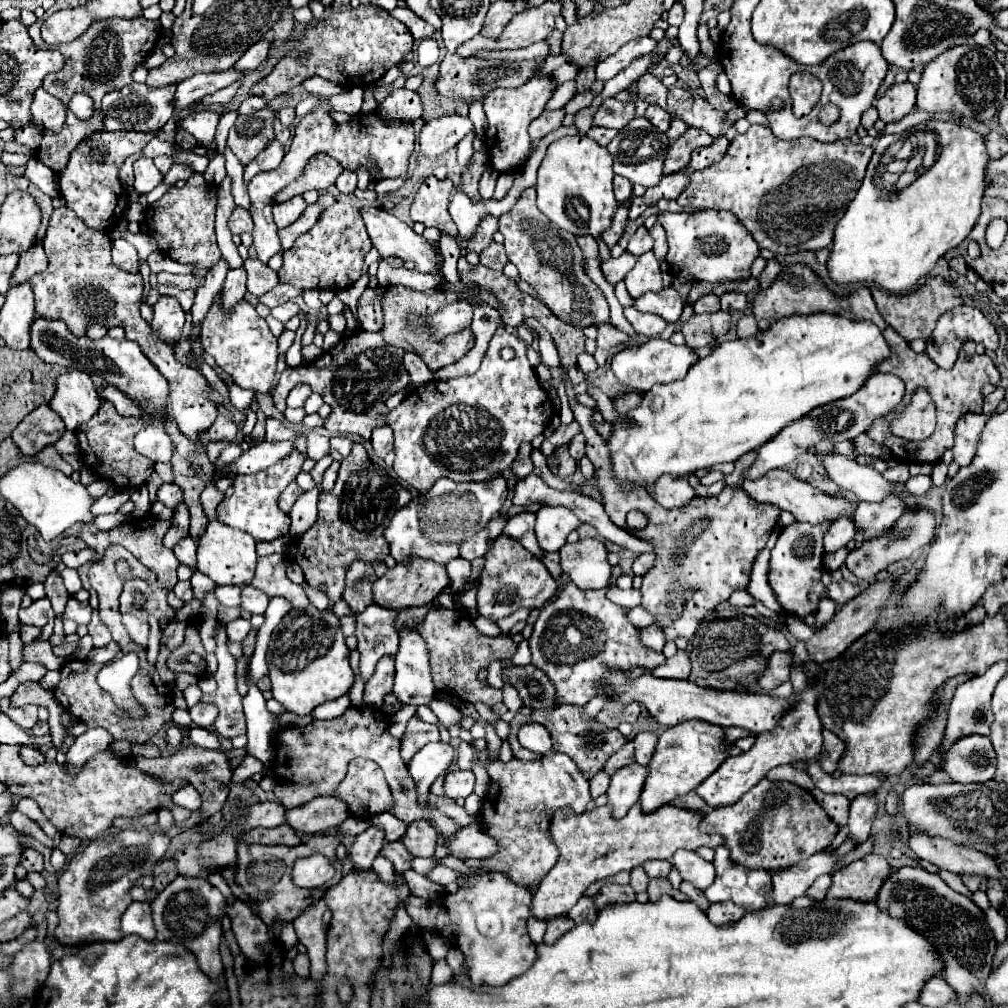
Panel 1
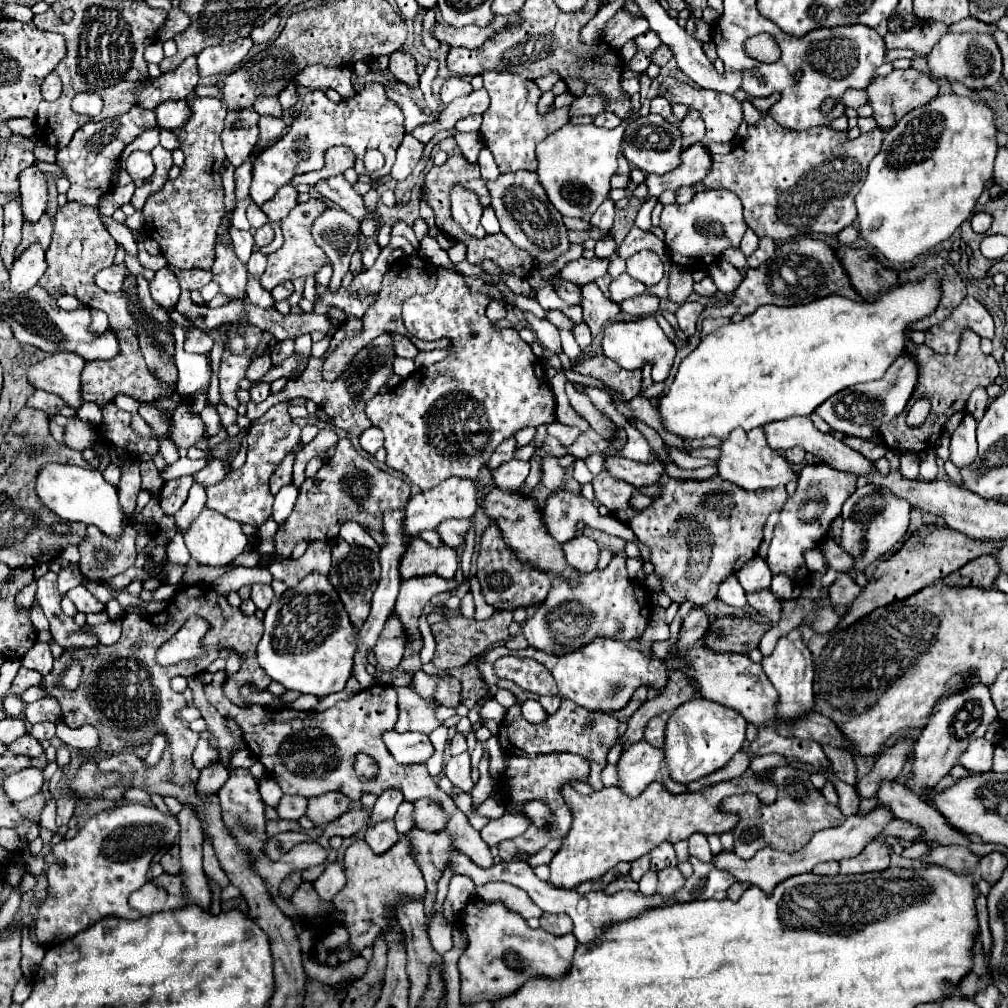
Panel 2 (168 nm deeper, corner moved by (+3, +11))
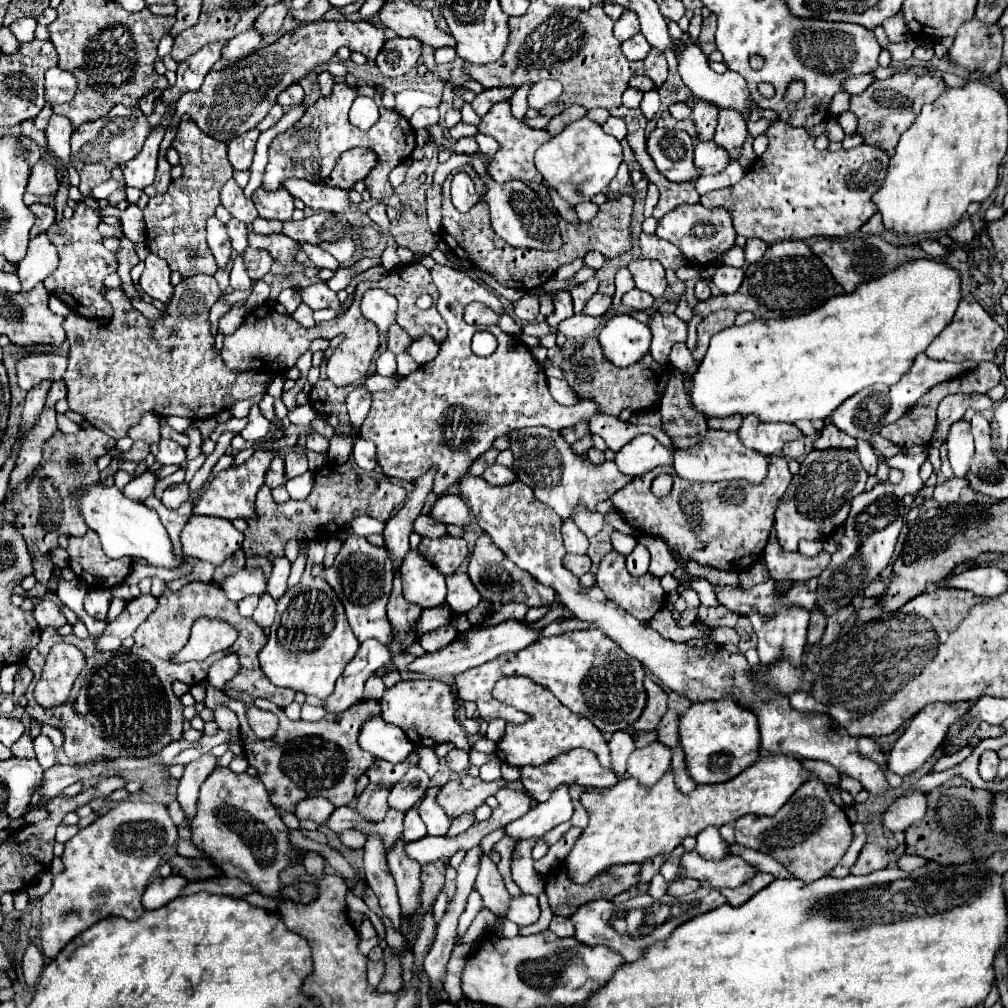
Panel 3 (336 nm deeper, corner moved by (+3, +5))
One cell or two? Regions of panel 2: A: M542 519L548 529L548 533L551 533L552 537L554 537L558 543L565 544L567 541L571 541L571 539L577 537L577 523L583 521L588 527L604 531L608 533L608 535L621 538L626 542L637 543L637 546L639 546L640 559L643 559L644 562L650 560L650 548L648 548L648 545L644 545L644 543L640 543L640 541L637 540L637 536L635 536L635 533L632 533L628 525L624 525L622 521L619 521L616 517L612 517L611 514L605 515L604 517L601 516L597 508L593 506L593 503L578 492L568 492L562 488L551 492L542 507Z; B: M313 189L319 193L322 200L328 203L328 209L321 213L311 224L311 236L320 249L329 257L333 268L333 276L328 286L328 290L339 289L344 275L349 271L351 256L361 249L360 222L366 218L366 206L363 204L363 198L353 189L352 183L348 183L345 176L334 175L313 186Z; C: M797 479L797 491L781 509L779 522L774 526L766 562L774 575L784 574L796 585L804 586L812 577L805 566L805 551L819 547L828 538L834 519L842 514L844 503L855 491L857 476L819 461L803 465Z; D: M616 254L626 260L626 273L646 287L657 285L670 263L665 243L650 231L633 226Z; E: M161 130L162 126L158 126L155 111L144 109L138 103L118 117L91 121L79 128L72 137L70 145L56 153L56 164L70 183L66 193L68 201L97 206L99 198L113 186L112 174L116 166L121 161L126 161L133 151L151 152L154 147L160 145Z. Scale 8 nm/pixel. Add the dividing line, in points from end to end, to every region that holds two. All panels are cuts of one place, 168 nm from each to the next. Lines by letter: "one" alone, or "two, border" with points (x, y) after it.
A: one
B: two, border (329, 204), (343, 208), (359, 222)
C: one
D: two, border (626, 260), (638, 250), (647, 248), (652, 250), (666, 265)
E: two, border (157, 126), (155, 125), (145, 130), (128, 144), (122, 151), (121, 160)

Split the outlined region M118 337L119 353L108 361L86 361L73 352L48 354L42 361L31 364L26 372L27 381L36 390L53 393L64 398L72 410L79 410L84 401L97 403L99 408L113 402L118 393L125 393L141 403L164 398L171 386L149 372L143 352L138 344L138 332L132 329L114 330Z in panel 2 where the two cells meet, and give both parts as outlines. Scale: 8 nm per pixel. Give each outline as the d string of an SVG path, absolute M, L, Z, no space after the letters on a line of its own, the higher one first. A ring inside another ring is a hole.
M132 329L114 330L118 337L119 353L108 361L96 360L86 361L82 371L82 399L97 403L99 408L113 402L118 393L125 393L141 403L150 404L151 401L164 398L164 394L171 386L156 375L149 372L146 361L143 358L143 352L138 344L138 332Z
M73 352L48 354L42 361L31 364L27 381L36 390L64 398L72 410L79 410L82 399L82 371L86 360Z

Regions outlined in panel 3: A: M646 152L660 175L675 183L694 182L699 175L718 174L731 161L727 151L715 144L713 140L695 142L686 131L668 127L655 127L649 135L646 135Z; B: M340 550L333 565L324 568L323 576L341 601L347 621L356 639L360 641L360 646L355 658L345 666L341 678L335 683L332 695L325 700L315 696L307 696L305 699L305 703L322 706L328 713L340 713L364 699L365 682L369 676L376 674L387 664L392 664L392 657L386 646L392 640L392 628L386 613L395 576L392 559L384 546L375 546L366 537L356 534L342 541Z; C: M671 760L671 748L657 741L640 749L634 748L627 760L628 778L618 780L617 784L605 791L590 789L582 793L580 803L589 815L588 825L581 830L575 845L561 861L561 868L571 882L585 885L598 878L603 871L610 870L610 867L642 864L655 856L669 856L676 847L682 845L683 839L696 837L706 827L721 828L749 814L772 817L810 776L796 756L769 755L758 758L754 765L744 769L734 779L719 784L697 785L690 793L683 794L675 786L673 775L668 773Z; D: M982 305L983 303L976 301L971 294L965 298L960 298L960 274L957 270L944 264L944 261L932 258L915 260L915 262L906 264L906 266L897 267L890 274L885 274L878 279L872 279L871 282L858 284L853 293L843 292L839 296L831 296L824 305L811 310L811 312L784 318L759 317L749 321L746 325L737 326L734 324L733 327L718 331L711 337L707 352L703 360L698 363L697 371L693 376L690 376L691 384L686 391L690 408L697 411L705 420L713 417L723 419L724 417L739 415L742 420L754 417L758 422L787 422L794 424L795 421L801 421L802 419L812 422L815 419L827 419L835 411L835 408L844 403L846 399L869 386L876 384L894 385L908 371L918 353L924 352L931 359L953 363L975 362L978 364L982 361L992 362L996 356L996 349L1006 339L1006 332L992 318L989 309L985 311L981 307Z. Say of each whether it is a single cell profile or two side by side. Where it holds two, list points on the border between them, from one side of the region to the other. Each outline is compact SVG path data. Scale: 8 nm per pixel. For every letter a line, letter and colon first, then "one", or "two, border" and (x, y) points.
A: two, border (695, 142), (693, 144), (692, 160), (693, 166), (699, 174)
B: two, border (360, 643), (363, 640), (374, 638), (385, 645)
C: two, border (667, 772), (648, 787), (642, 787), (633, 778), (628, 777)
D: two, border (961, 299), (950, 321), (930, 341), (924, 351)

